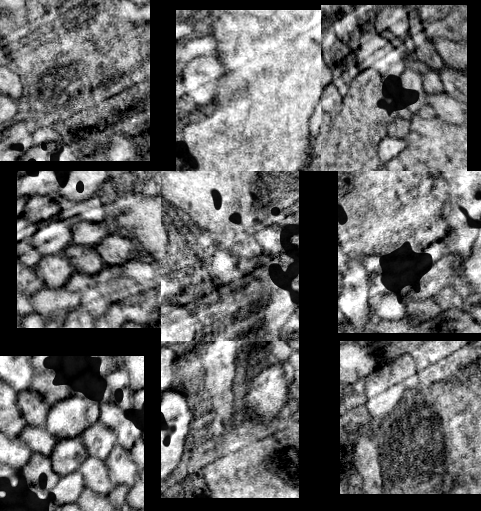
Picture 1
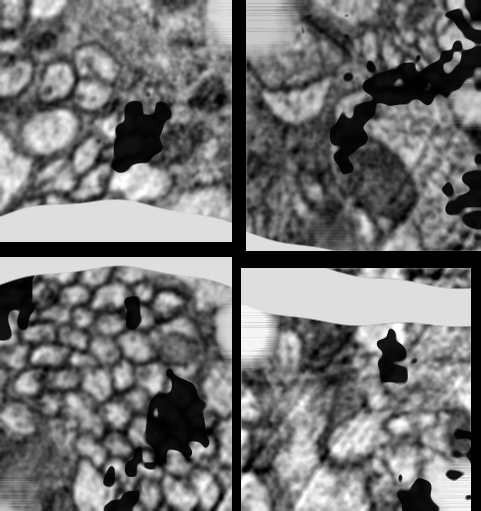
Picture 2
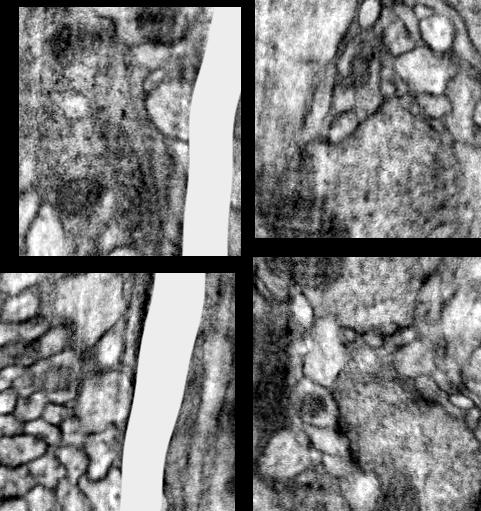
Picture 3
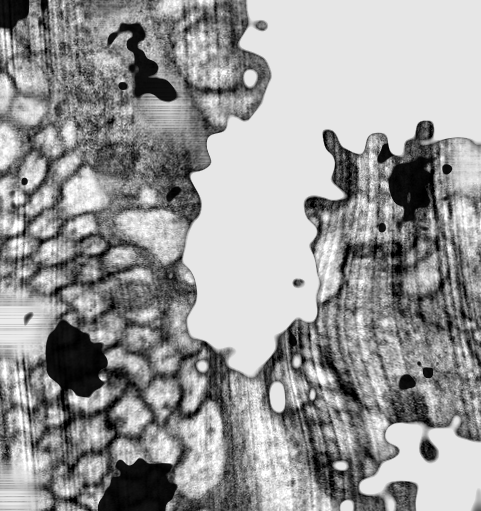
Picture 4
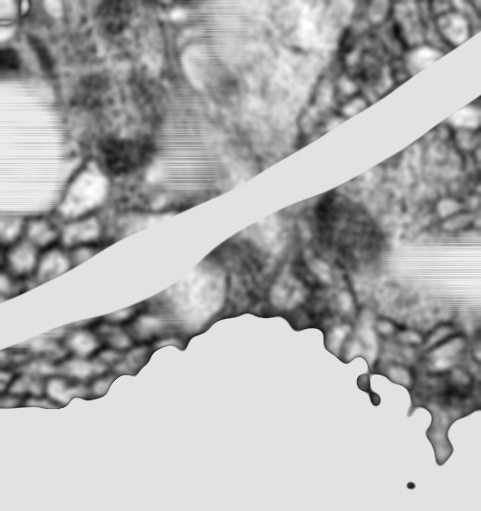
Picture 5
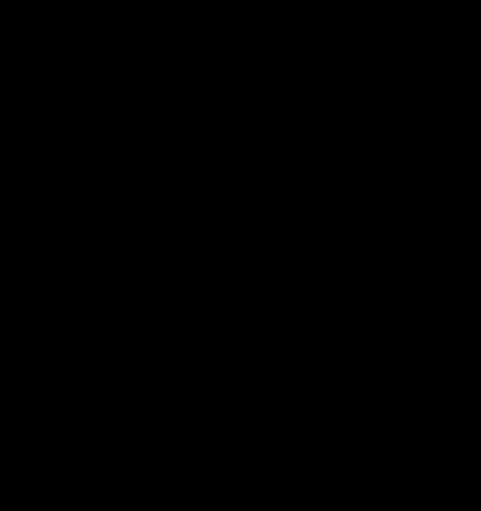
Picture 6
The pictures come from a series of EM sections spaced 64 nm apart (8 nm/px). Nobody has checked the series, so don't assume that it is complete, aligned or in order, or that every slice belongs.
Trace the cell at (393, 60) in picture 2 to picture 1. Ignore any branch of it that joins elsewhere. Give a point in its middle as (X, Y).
(324, 76)

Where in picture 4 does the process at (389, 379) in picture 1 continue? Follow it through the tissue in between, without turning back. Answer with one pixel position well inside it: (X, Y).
(376, 428)

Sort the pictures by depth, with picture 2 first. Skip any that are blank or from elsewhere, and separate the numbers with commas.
2, 4, 3, 5, 1

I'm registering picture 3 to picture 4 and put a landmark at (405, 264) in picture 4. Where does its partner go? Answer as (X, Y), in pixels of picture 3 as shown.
(403, 343)

